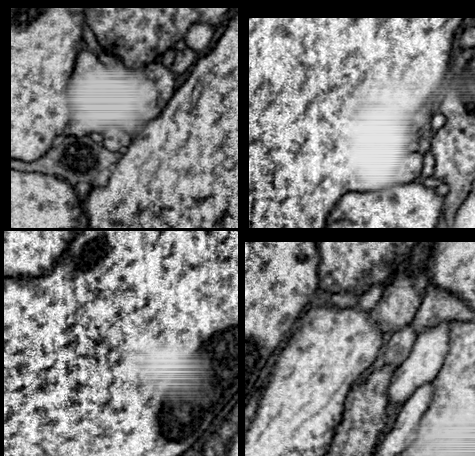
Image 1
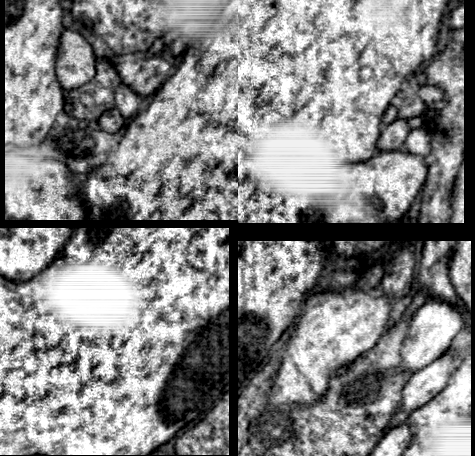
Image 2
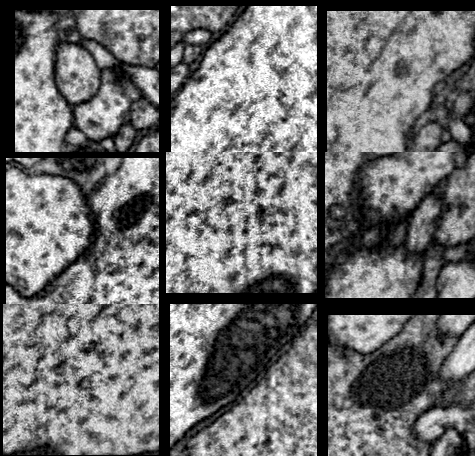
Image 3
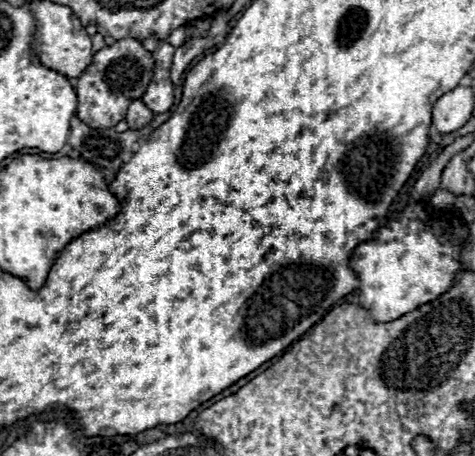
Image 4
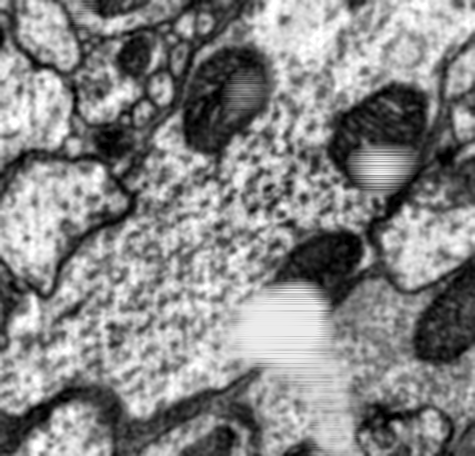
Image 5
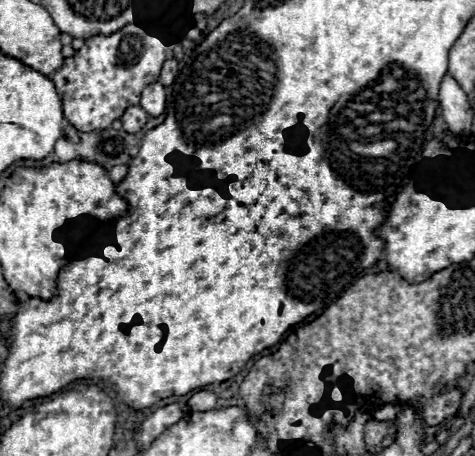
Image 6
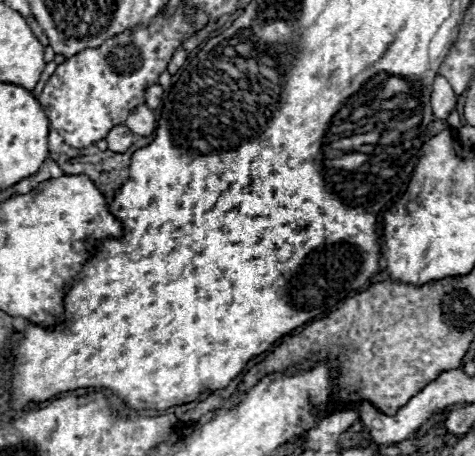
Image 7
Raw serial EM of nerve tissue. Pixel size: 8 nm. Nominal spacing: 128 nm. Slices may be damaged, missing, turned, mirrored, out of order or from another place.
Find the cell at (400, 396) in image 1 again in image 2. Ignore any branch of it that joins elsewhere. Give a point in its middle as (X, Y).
(436, 325)

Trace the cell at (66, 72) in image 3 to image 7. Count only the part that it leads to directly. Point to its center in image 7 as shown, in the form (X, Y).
(2, 44)

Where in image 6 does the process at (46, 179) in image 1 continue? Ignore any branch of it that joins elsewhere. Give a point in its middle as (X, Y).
(43, 214)

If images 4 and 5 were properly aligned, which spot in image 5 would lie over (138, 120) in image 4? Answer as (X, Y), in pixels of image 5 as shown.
(140, 112)

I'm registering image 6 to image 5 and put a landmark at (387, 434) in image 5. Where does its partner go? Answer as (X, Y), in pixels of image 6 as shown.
(378, 436)

